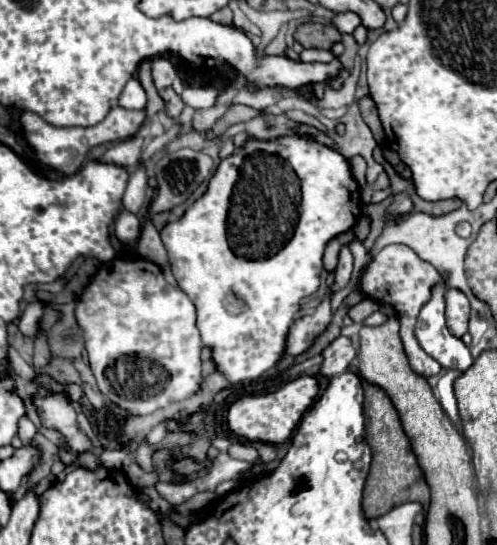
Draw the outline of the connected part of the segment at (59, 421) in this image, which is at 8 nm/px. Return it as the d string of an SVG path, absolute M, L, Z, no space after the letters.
M52 394L48 398L44 396L36 396L34 398L36 410L42 416L42 422L48 428L58 430L62 436L66 436L66 440L70 442L70 446L76 452L86 452L90 450L90 440L88 436L80 430L78 422L76 422L76 412L74 408L68 404L66 394Z

